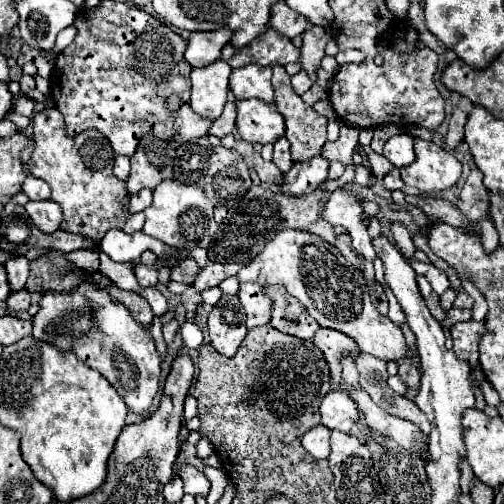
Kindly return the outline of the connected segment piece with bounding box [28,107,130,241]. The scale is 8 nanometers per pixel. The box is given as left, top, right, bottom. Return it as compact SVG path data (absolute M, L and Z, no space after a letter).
M56 107L36 113L32 117L32 125L36 147L28 161L28 169L34 177L40 177L50 185L52 199L60 203L64 211L62 229L92 241L100 241L112 227L122 229L130 215L130 195L126 191L126 181L120 181L112 175L114 151L108 139L96 129L68 137L64 133L64 119Z

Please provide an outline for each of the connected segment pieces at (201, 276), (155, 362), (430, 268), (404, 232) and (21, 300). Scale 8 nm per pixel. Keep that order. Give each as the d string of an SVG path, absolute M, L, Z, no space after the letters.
M208 263L198 275L196 275L196 291L202 293L205 289L220 285L224 279L236 275L236 271L244 267L240 263Z
M88 279L76 291L84 291L88 295L90 303L94 305L94 323L96 323L92 335L82 337L74 343L76 357L84 361L90 369L100 371L122 395L132 413L148 411L158 391L158 377L160 377L160 357L154 347L152 335L138 327L138 323L132 319L132 315L122 303L112 301L106 291L100 291Z
M410 263L412 265L412 269L418 273L418 275L426 275L426 279L430 281L430 285L432 285L432 289L438 293L438 295L442 295L450 285L448 285L448 279L446 279L446 273L442 273L438 267L434 267L434 265L424 265L424 263Z
M392 221L392 223L390 223L390 231L392 231L392 237L394 237L396 247L400 249L400 253L402 253L402 255L414 255L416 247L414 247L414 243L412 243L412 239L410 239L410 231L404 227L404 223Z
M20 289L20 291L14 291L10 293L6 305L12 309L12 311L26 311L30 307L30 293L26 289Z

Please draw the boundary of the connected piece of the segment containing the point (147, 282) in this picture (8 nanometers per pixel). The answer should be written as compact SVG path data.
M138 263L138 265L134 267L134 273L136 273L136 279L138 279L138 283L140 283L140 287L142 287L142 289L158 285L158 279L156 279L156 269L146 267L146 265Z

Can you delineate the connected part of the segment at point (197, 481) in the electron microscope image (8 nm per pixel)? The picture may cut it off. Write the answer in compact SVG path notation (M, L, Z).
M182 465L178 475L180 475L182 481L184 481L184 491L186 491L186 493L190 493L190 495L194 495L194 497L198 497L198 495L206 497L206 495L208 495L208 491L210 491L210 481L208 481L206 475L204 475L202 471L198 471L196 467L192 467L192 465Z

